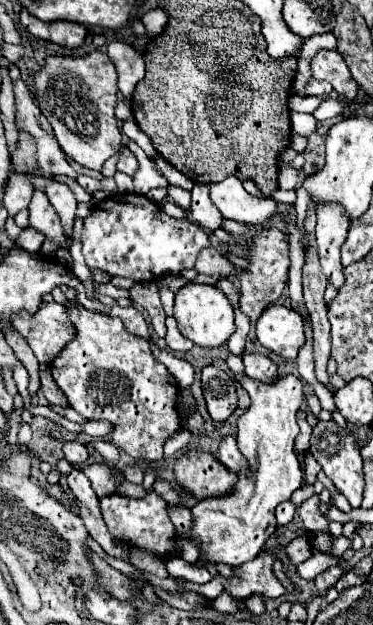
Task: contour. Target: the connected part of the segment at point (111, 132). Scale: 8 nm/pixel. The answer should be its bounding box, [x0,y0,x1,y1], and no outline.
[34,50,122,170]

